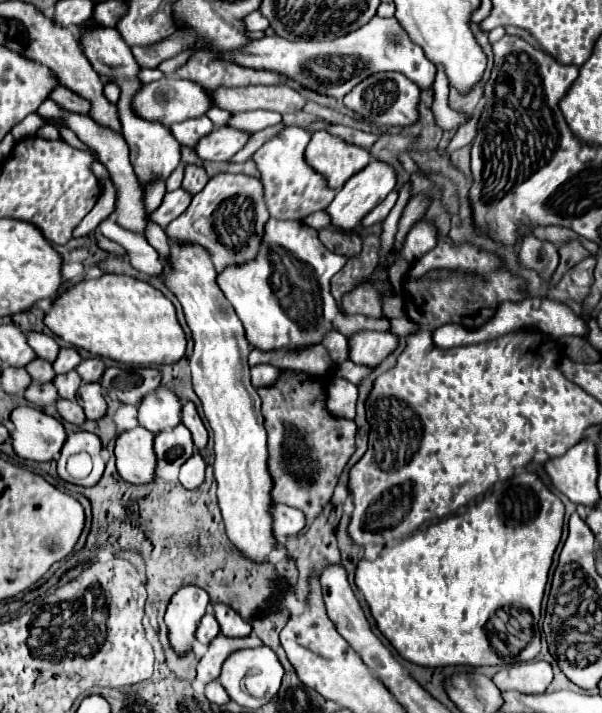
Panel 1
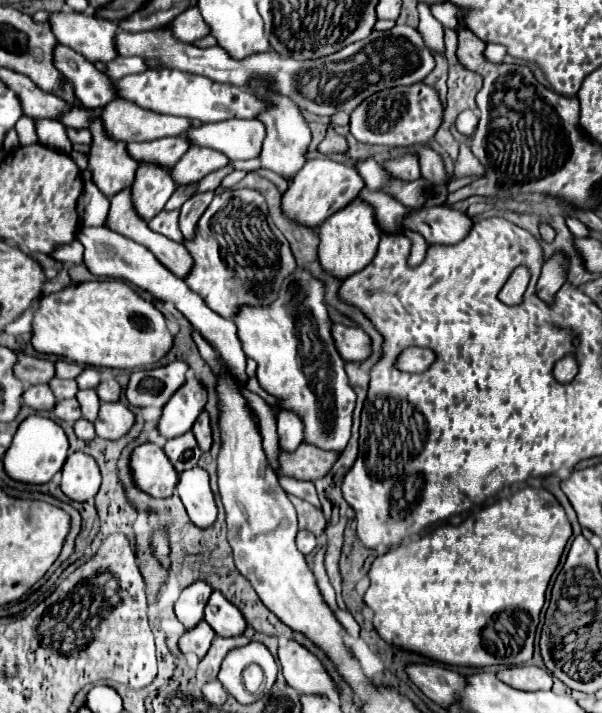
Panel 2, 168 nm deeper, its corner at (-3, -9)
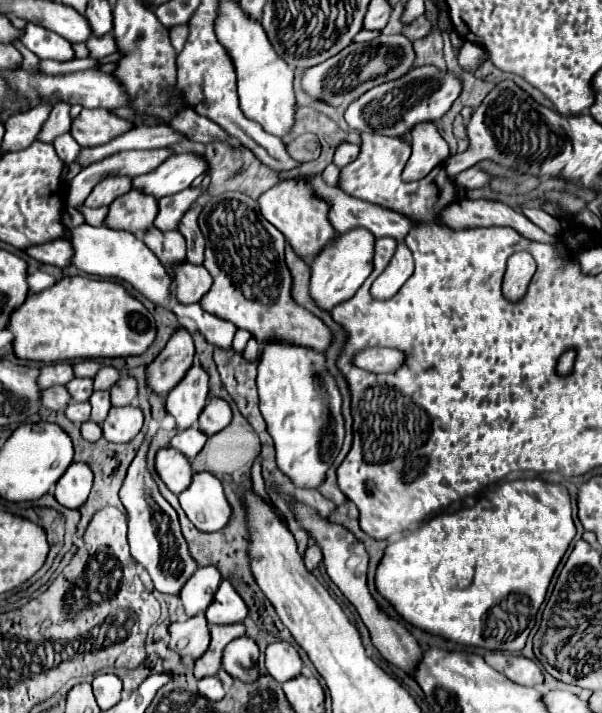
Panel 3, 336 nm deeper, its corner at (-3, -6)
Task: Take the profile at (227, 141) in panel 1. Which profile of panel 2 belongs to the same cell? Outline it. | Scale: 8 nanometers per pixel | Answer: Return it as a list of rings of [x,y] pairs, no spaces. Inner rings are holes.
[[[188,148],[178,164],[170,168],[170,176],[176,186],[188,186],[200,182],[206,174],[224,168],[228,160],[220,156],[220,152],[212,152],[210,148]]]

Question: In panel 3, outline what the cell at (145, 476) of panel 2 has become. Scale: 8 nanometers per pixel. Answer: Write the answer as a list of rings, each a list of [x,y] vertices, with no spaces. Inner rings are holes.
[[[172,447],[158,449],[156,453],[156,473],[166,483],[172,493],[182,493],[190,485],[192,469],[188,459]]]

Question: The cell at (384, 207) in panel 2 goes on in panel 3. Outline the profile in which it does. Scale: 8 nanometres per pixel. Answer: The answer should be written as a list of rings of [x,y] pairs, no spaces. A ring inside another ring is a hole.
[[[330,163],[330,165],[324,169],[322,177],[324,177],[324,181],[326,181],[328,185],[340,185],[340,167],[336,167],[334,163]]]

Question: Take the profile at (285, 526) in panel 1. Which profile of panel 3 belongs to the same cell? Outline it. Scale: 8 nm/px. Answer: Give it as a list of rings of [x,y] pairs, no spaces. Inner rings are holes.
[[[308,545],[308,549],[306,549],[306,553],[304,553],[304,563],[306,563],[306,567],[310,569],[310,571],[314,571],[316,567],[318,567],[318,563],[322,561],[322,555],[320,555],[320,549],[316,549],[316,545]]]

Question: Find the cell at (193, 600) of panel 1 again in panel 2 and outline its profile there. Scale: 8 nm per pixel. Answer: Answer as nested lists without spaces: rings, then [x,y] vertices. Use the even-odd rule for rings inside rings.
[[[198,580],[182,590],[176,602],[176,616],[186,630],[194,628],[204,618],[204,608],[208,604],[210,594],[212,594],[212,588],[204,580]]]

